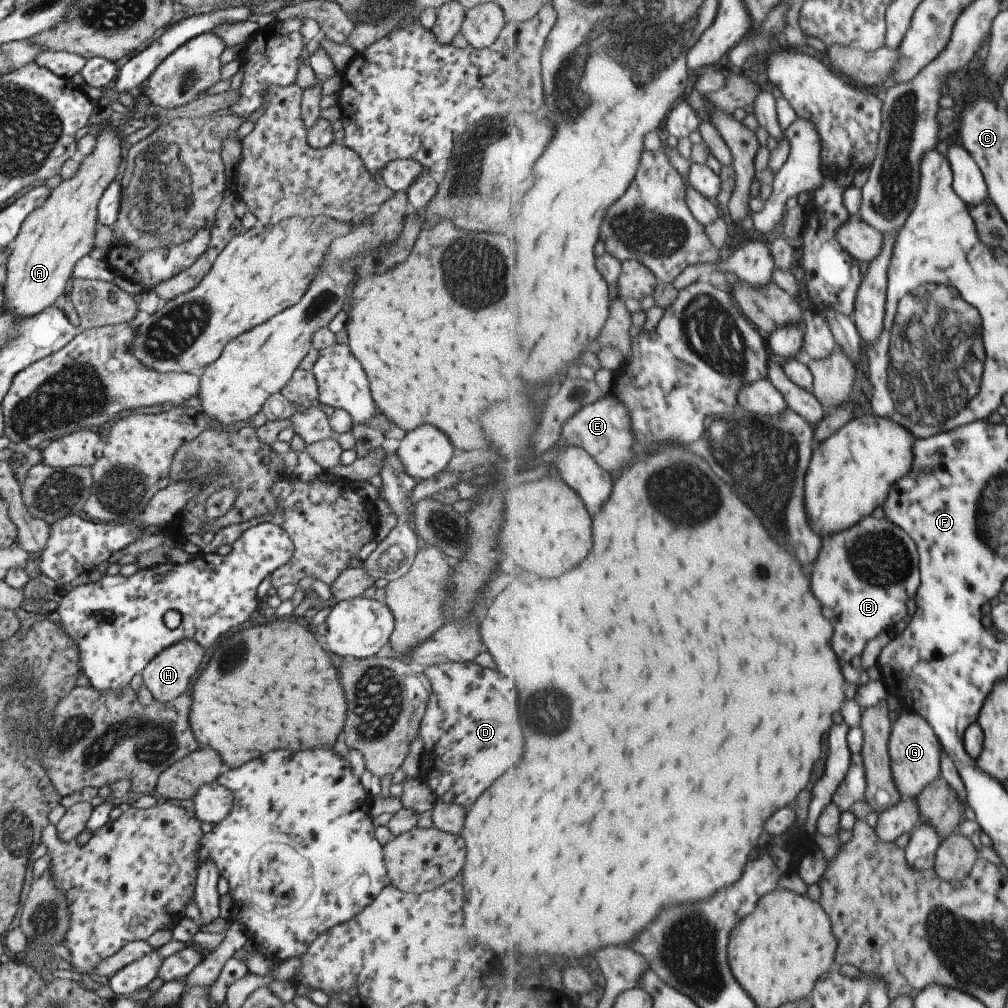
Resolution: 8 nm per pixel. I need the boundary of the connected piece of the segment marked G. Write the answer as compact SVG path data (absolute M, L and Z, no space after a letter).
M902 709L893 726L889 746L894 779L900 794L915 799L942 776L942 742L931 723L913 710Z

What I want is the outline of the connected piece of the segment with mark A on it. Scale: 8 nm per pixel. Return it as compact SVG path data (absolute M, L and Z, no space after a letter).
M103 122L95 128L95 144L90 153L78 158L75 174L62 179L48 192L43 204L23 219L11 242L1 294L4 309L14 317L34 315L53 305L71 277L72 266L93 250L96 206L105 187L117 179L126 148L125 133L122 135L109 123Z

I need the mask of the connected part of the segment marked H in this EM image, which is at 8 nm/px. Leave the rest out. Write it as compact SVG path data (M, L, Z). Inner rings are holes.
M181 639L151 658L142 670L142 683L152 698L163 703L182 695L201 664L203 651L194 640Z

